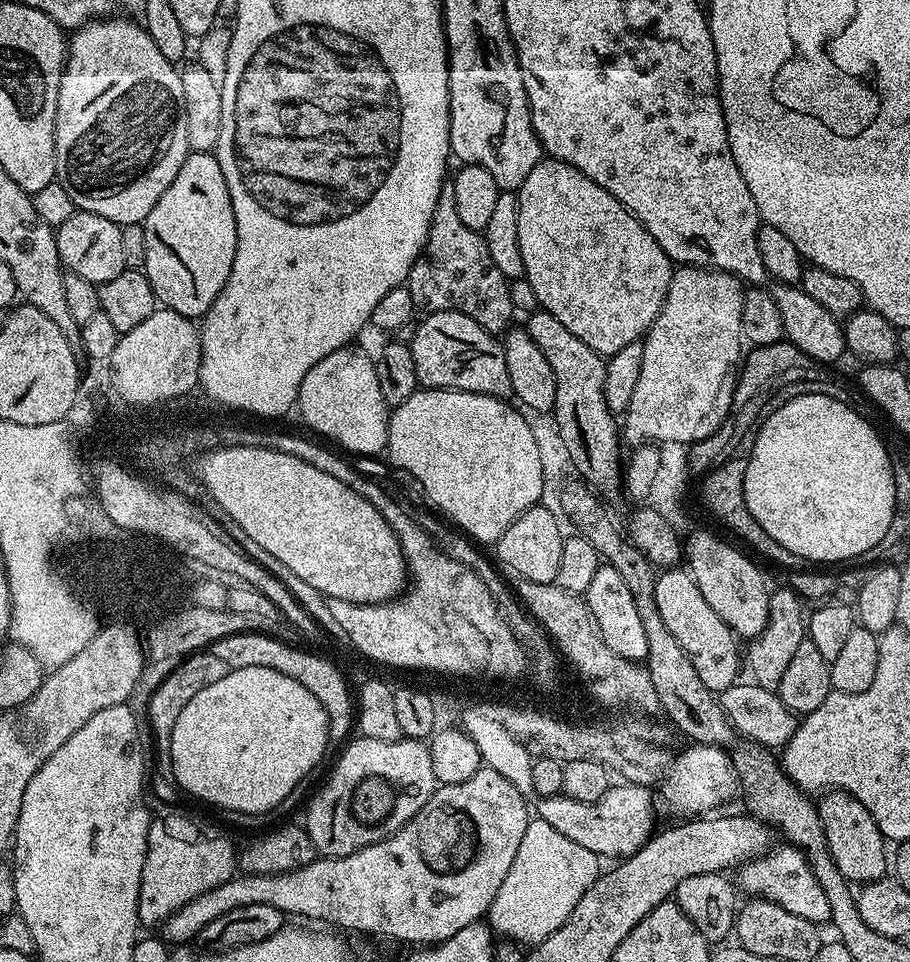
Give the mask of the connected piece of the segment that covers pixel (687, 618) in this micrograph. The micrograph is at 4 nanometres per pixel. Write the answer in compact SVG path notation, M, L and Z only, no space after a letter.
M679 567L661 571L654 586L654 602L658 602L658 614L662 614L666 630L678 638L678 646L686 650L690 662L694 662L694 670L698 670L698 678L702 678L709 690L719 694L737 683L739 676L736 675L742 672L742 652L736 649L738 637L714 614L706 598L702 598L702 590L698 590L691 572Z

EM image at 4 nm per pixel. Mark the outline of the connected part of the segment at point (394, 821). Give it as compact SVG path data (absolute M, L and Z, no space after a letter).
M358 736L351 739L342 751L344 752L332 770L332 777L321 786L320 793L308 804L306 827L321 857L345 857L346 854L356 853L392 836L426 804L438 787L425 741L401 738L394 742L381 742Z

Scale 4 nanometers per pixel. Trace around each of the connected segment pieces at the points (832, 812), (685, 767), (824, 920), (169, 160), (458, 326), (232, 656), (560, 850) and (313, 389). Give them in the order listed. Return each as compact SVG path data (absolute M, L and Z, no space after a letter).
M839 790L825 791L819 797L818 807L822 830L826 830L826 846L845 880L857 880L857 885L863 886L874 880L885 879L890 872L890 852L884 849L886 841L870 810L866 810L866 806L862 806L862 802L858 802L858 798L849 792Z
M698 743L688 747L692 748L686 749L684 753L681 751L675 757L658 784L659 799L660 796L664 799L665 806L676 818L696 818L701 814L723 809L720 807L731 798L732 791L737 791L738 788L729 753L723 747Z
M773 847L764 855L740 865L738 869L739 891L748 892L744 894L752 898L774 902L778 906L790 910L790 914L798 914L802 918L806 918L811 924L827 925L830 921L830 902L826 898L826 890L822 888L822 882L818 882L818 878L814 878L814 870L808 865L808 860L798 848L783 847Z
M93 18L88 24L75 29L68 40L68 59L64 72L60 75L58 86L58 110L56 111L56 180L66 189L66 194L75 202L81 212L98 214L102 218L110 218L110 222L119 224L143 224L145 218L154 210L154 202L166 194L166 186L174 182L178 170L182 170L182 162L186 162L189 146L186 142L186 106L182 98L182 78L177 65L166 62L162 58L158 46L150 42L150 34L143 23L132 20L116 20L117 18Z
M429 312L424 321L416 324L416 333L411 342L416 367L416 383L420 388L449 388L459 392L473 392L487 396L508 398L512 396L510 370L506 370L504 345L493 333L482 330L474 318L457 312Z
M239 632L230 638L222 638L218 642L210 645L210 650L222 662L226 662L228 669L241 668L242 666L270 666L270 670L278 670L278 674L286 674L286 678L294 678L294 682L302 682L318 702L322 702L322 710L326 710L328 715L328 742L329 745L343 745L349 739L348 731L354 728L354 692L348 689L348 684L344 681L344 676L327 660L324 656L315 656L312 652L303 652L300 648L295 648L292 644L287 644L284 640L279 640L279 635L262 632Z
M539 818L529 819L526 834L522 834L522 843L518 854L514 854L514 863L506 873L498 894L488 908L486 923L497 937L507 938L521 946L535 946L546 942L566 918L574 911L574 906L590 890L590 886L602 871L601 857L595 856L586 846L562 838L550 822Z
M356 346L339 348L334 350L334 354L326 354L326 358L322 358L322 362L318 362L306 378L302 378L298 412L299 408L301 418L317 432L317 437L325 436L320 438L333 440L328 441L333 445L341 444L336 446L345 453L376 456L387 449L390 409L378 386L376 360L359 352Z

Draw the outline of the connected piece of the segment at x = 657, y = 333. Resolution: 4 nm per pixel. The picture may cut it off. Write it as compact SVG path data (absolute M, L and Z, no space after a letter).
M680 266L673 271L666 302L662 302L658 318L654 318L642 341L642 371L638 374L638 383L630 398L628 411L622 416L622 440L625 445L691 446L708 436L708 419L715 414L716 407L720 404L724 383L727 382L728 375L730 380L734 369L742 360L740 327L745 291L742 281L729 272L691 266Z

